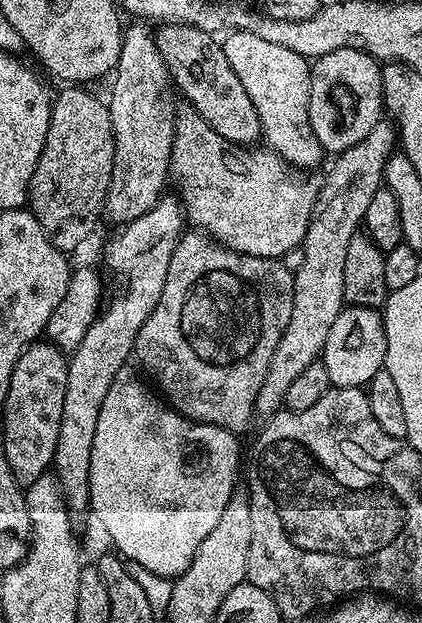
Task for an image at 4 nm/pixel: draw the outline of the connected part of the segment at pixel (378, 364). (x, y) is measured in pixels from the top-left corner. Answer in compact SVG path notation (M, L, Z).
M344 305L337 320L333 320L333 328L329 328L329 340L325 340L325 348L321 355L332 386L363 388L373 380L377 371L384 369L383 361L387 351L385 318L379 313L378 309Z

